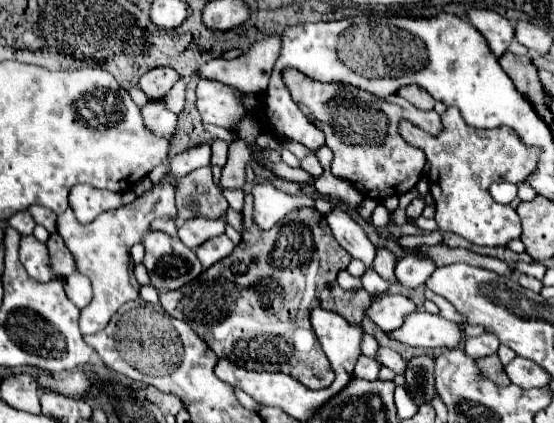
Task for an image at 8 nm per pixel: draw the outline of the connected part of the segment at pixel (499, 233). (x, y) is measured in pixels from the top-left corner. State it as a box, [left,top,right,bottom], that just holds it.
[400,109,536,247]

